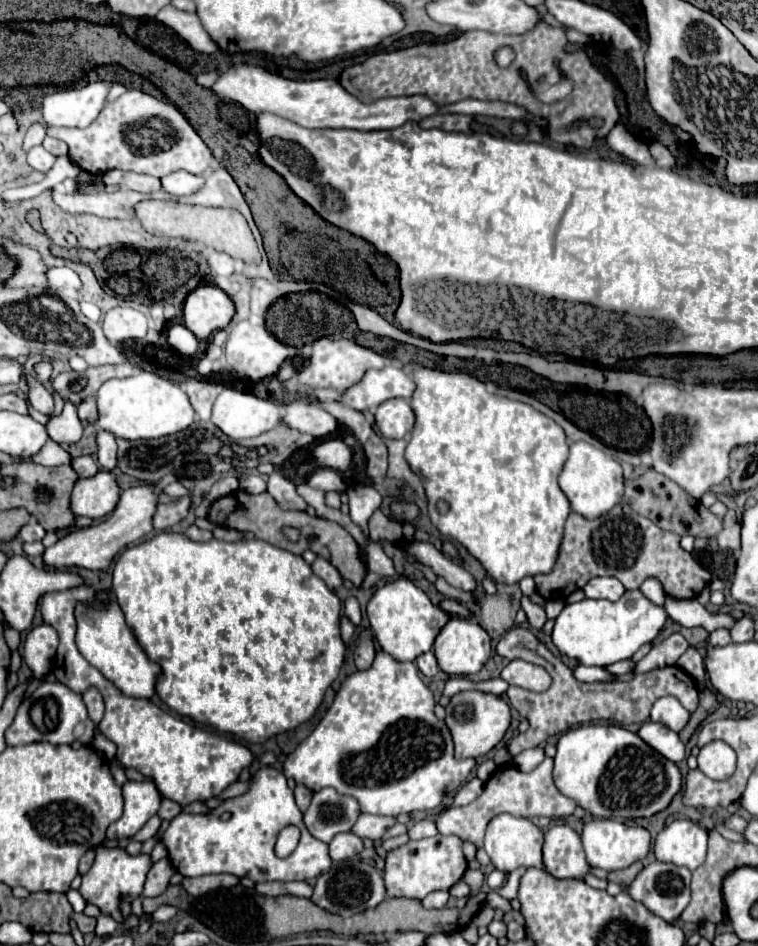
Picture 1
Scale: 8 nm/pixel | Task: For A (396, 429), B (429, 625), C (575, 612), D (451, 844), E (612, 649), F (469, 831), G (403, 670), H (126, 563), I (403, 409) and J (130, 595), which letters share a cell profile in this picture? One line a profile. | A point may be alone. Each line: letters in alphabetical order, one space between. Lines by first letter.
A I
B
C E
D
F
G
H J

